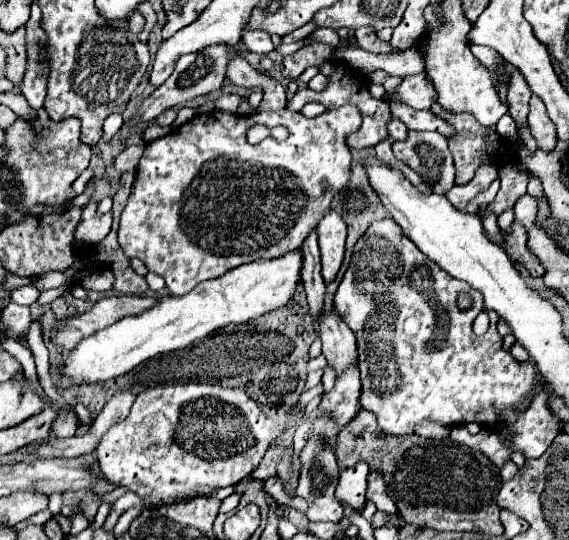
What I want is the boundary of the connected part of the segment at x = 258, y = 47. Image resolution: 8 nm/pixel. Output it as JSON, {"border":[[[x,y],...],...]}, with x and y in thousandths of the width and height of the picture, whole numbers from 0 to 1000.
{"border":[[[431,56],[427,59],[427,81],[452,100],[473,100],[480,93],[476,67],[462,56]]]}

